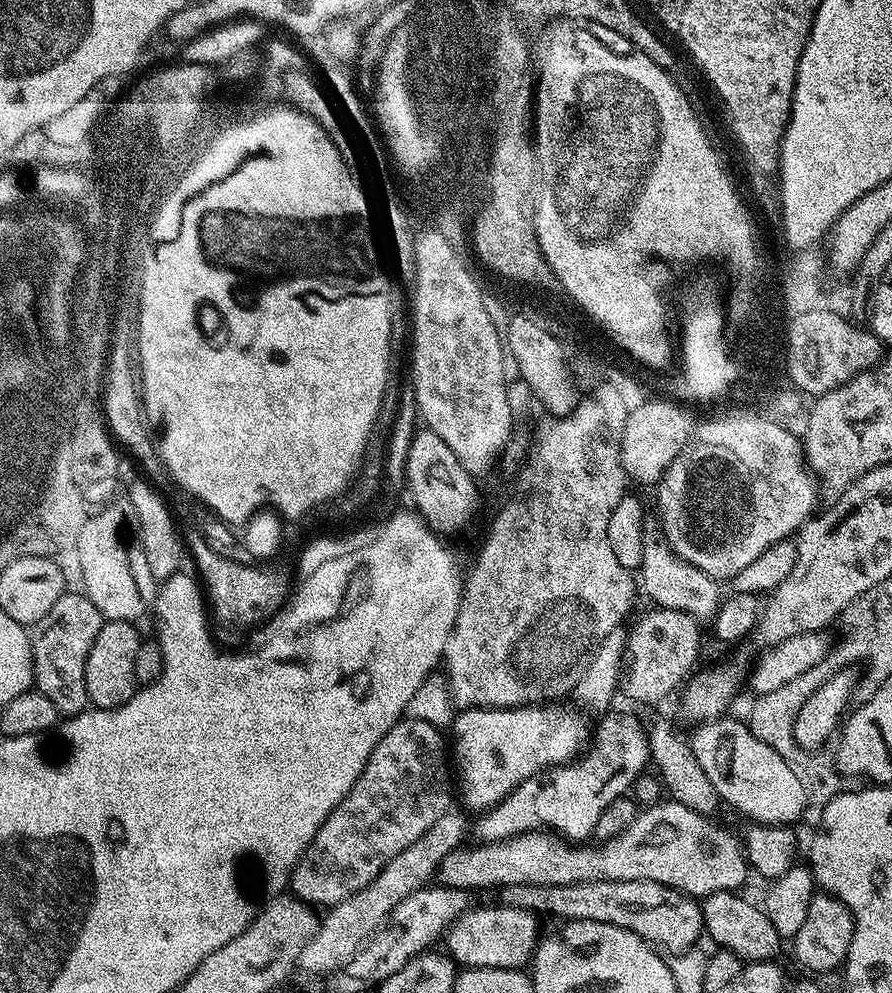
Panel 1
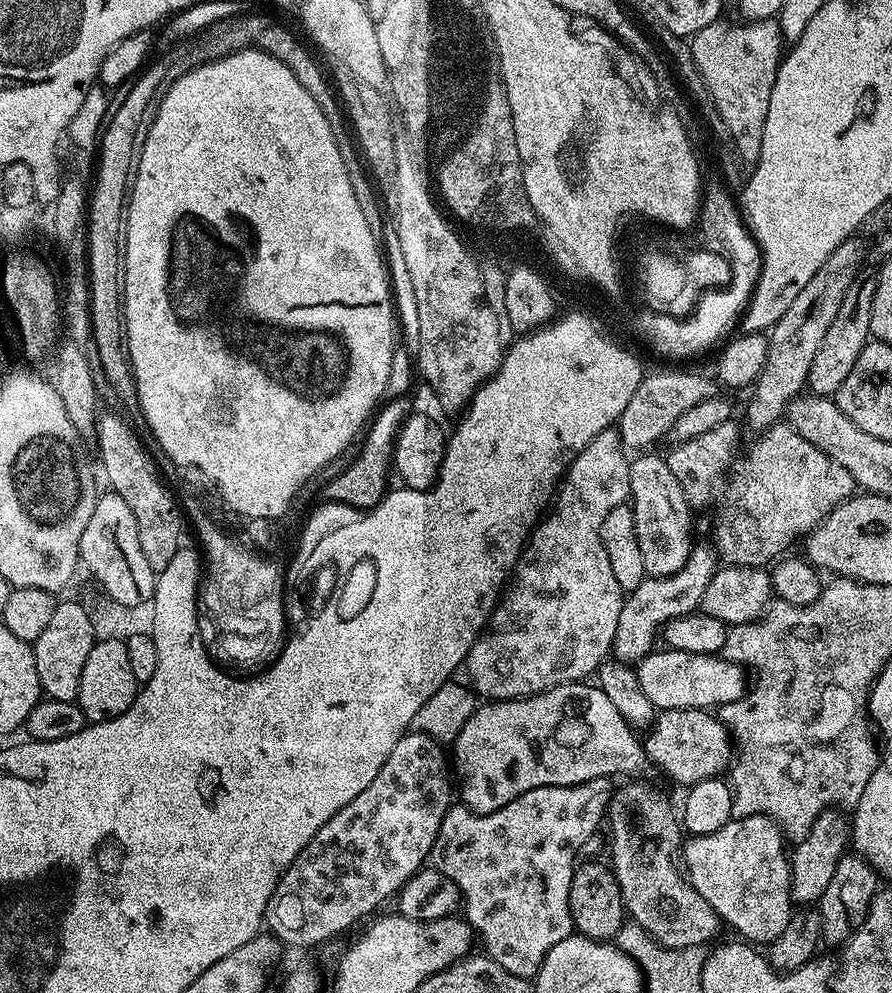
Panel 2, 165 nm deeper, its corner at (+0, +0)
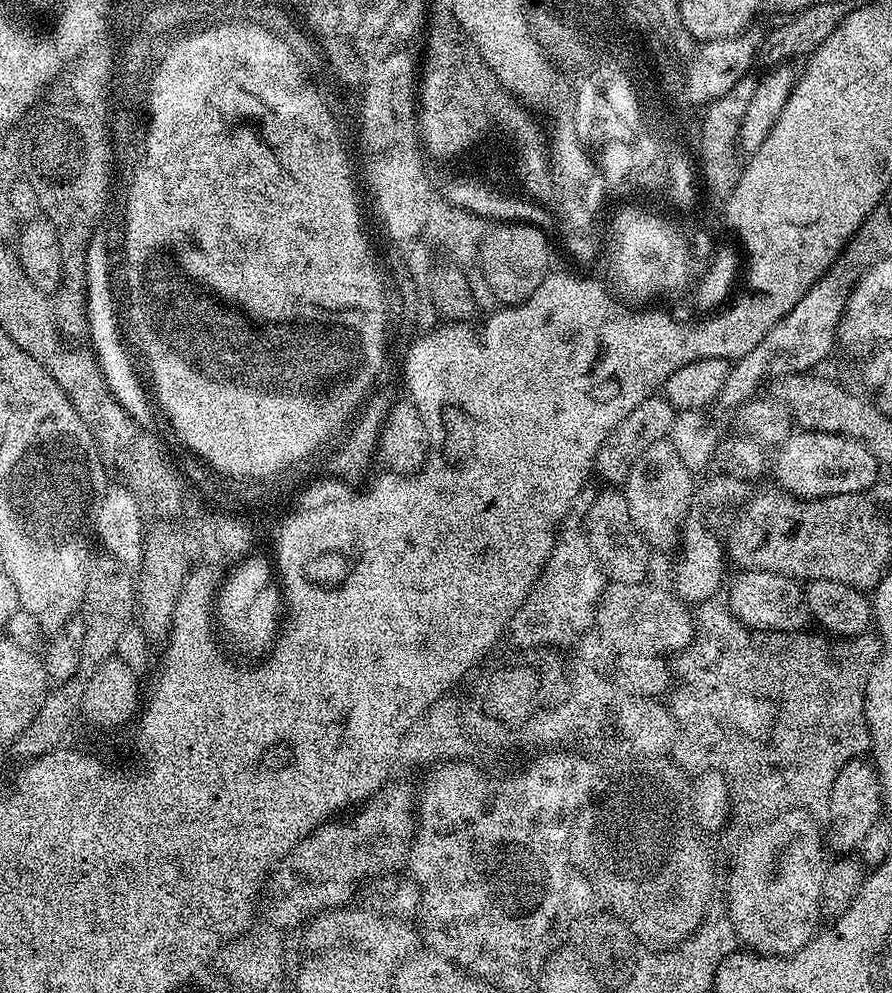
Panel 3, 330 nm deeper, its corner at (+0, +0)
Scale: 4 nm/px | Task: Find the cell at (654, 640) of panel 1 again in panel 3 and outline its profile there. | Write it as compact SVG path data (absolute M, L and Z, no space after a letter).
M769 571L741 573L733 582L726 600L732 613L747 628L758 632L799 632L808 626L811 619L803 587L792 577L771 574Z

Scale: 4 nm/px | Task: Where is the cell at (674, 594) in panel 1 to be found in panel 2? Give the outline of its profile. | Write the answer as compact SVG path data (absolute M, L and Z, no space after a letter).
M640 454L630 464L630 507L634 514L634 530L642 550L642 566L648 576L669 576L686 566L694 545L692 515L686 494L674 478L667 459L661 456Z

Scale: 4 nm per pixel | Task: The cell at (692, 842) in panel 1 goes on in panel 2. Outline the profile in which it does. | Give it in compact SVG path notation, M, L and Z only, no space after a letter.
M741 816L733 818L716 833L693 835L682 844L682 868L692 888L714 906L721 921L736 932L741 932L745 941L756 946L771 944L790 922L794 911L792 899L792 865L789 853L784 852L785 833L769 816Z

